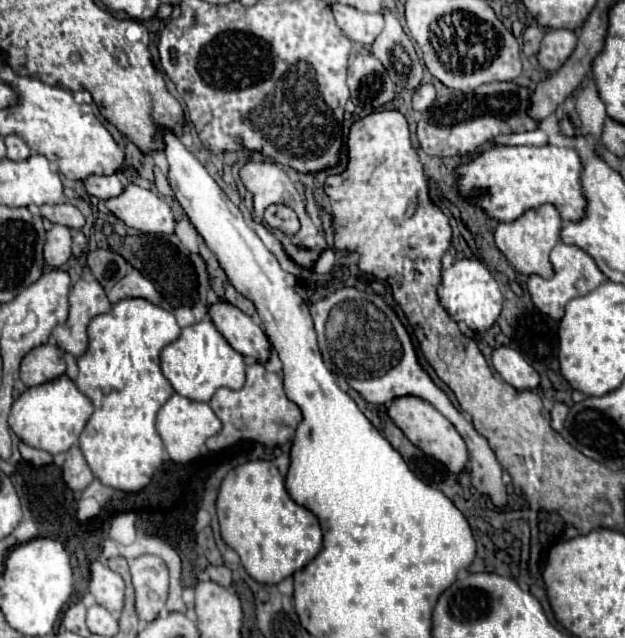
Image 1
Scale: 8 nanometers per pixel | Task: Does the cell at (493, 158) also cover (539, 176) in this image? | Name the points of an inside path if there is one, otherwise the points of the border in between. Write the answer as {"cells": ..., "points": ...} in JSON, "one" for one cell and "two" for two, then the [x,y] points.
{"cells":"one","points":[[515,170]]}

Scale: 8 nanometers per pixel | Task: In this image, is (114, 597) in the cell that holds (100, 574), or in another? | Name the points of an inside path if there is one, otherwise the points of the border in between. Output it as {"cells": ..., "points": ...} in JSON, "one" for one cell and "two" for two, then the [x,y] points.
{"cells":"one","points":[[106,584]]}

